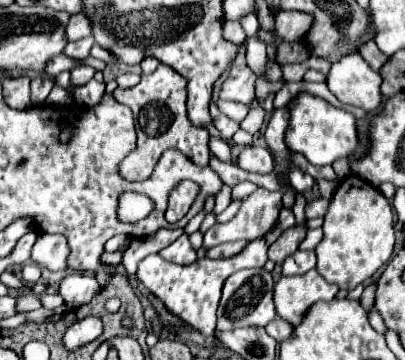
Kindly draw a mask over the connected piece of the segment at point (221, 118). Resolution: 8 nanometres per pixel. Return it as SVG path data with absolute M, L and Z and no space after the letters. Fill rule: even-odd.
M211 98L211 102L209 102L209 110L211 110L211 116L213 116L215 128L223 134L223 138L229 140L229 138L239 130L239 124L237 124L235 120L227 118L227 116L217 108L217 100L215 100L215 98Z

